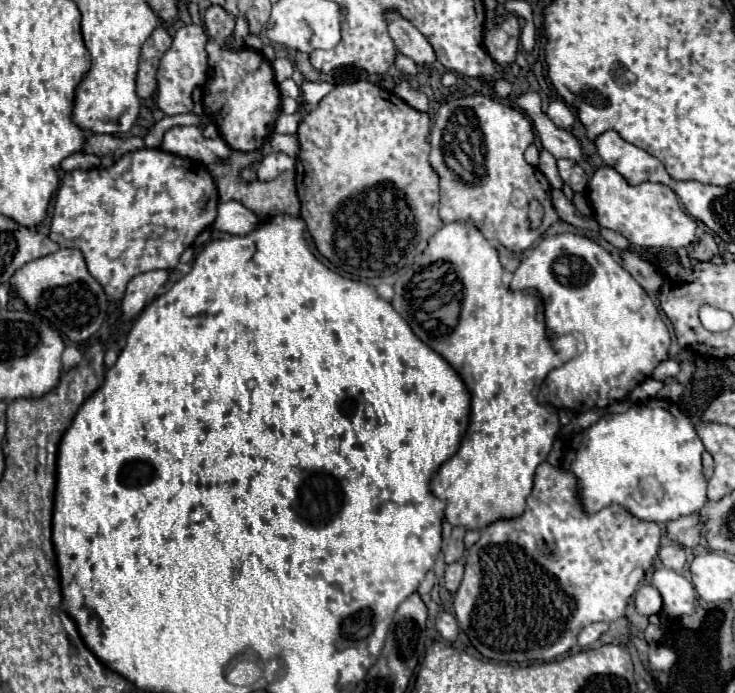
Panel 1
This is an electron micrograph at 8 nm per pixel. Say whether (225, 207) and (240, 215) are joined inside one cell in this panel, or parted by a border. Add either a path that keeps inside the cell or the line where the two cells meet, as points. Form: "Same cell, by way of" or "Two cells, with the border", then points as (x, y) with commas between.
Same cell, by way of (235, 221)

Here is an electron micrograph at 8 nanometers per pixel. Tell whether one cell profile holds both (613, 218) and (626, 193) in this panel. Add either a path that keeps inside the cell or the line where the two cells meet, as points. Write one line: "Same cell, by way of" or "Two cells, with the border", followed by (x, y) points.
Same cell, by way of (614, 195)

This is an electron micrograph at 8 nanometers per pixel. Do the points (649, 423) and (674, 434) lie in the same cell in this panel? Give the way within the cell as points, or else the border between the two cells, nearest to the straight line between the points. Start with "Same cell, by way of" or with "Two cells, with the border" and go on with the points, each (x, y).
Same cell, by way of (649, 424)

